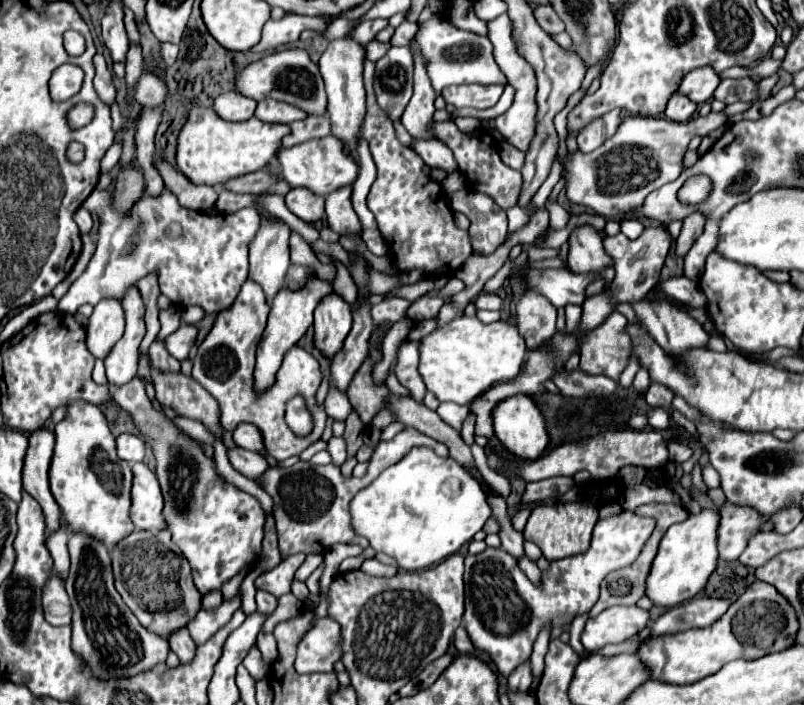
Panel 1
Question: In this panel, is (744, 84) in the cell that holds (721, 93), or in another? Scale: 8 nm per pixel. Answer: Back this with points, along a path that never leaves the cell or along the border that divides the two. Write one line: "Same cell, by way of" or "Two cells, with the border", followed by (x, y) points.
Same cell, by way of (731, 83)

